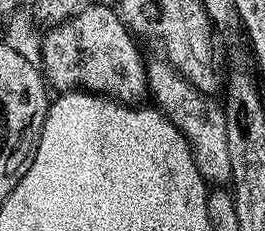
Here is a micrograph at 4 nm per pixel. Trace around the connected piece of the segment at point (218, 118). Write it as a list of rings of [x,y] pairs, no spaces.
[[[187,78],[176,80],[149,79],[148,89],[160,111],[174,122],[178,130],[191,142],[192,153],[199,172],[207,183],[222,186],[231,181],[230,144],[232,138],[226,131],[226,118],[223,105],[213,95],[198,90]]]

